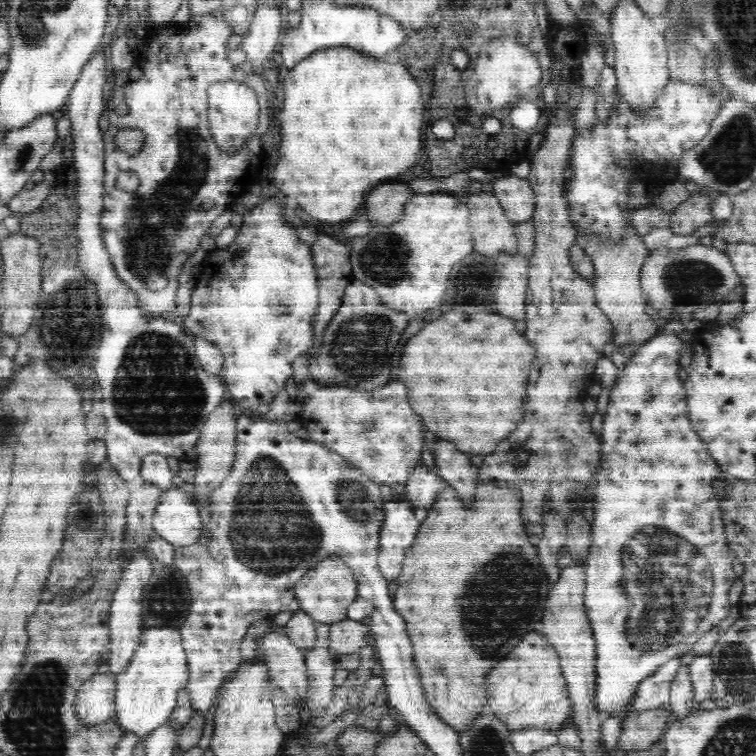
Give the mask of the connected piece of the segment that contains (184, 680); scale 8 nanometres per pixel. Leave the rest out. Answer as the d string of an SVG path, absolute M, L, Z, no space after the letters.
M168 626L142 629L134 656L125 671L116 676L114 718L125 731L140 737L167 724L179 693L187 686L189 674L179 629Z

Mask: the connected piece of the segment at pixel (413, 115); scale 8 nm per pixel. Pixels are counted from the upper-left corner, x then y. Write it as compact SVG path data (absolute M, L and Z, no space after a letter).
M332 47L313 52L294 68L282 71L281 85L285 95L278 114L282 122L282 152L274 170L274 182L286 197L296 198L312 218L330 224L348 220L374 186L412 168L420 150L423 152L422 92L402 64L366 58L350 47Z

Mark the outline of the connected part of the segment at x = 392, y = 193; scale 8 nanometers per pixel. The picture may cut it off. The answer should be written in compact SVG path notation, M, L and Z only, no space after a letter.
M390 184L390 186L382 186L376 188L370 194L370 200L366 200L366 208L364 214L366 218L376 224L392 224L394 220L400 220L402 212L404 212L404 204L412 198L409 184Z

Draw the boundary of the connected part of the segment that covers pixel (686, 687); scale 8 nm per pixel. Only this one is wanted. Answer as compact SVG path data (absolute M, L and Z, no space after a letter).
M681 665L671 685L668 706L673 712L673 718L682 720L692 712L695 704L689 666Z

